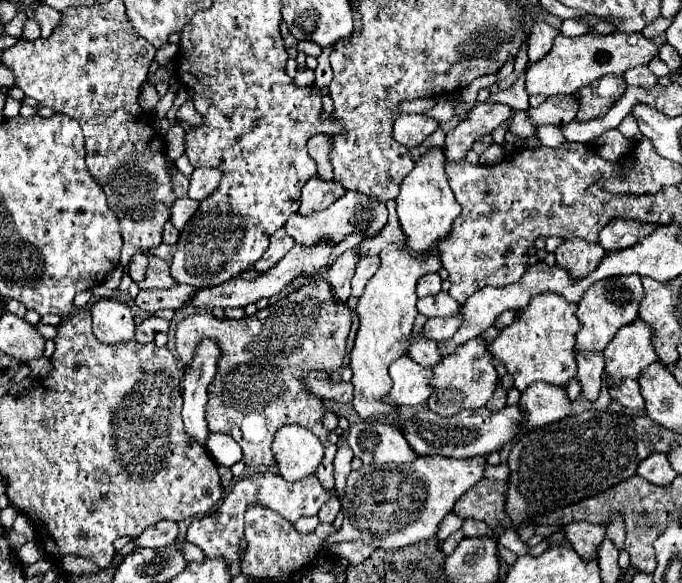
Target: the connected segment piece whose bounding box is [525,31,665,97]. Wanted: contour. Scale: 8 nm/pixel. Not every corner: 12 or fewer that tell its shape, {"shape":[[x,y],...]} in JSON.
{"shape":[[555,37],[529,95],[575,93],[657,57],[665,37]]}

